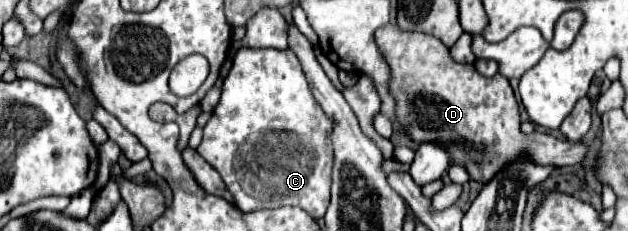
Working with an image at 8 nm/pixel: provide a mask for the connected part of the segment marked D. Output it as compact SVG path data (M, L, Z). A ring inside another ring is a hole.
M394 22L378 28L374 32L374 40L380 54L386 58L386 64L390 66L390 94L394 94L398 122L406 126L406 136L416 144L438 142L446 146L450 164L464 166L470 180L476 180L480 184L490 182L490 178L494 178L494 174L498 174L498 170L502 170L506 162L514 162L518 154L534 158L534 162L538 162L540 166L570 166L582 162L586 154L584 144L570 144L568 140L558 140L550 134L540 132L522 134L518 102L514 98L510 82L502 74L496 74L492 78L480 76L472 64L454 62L448 56L448 48L438 38L420 32L402 32Z

